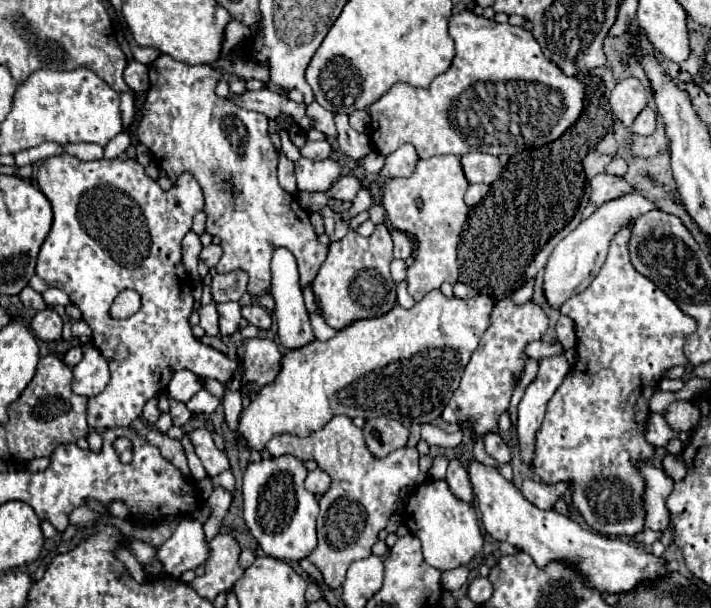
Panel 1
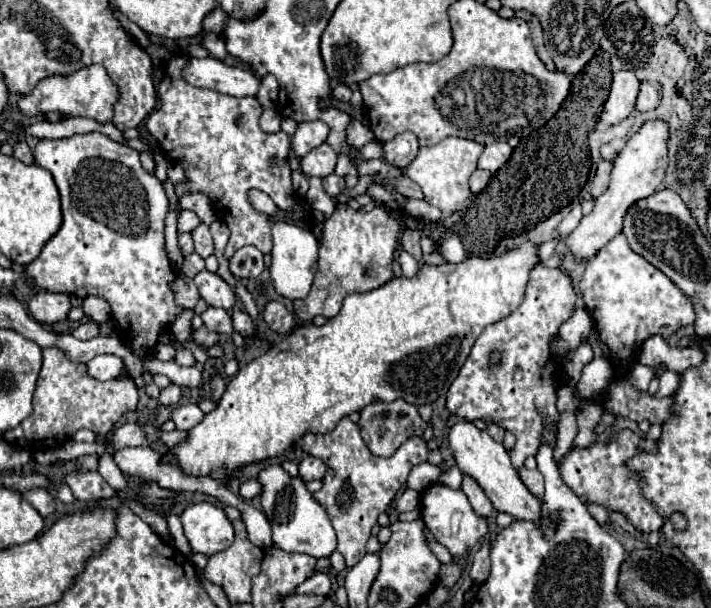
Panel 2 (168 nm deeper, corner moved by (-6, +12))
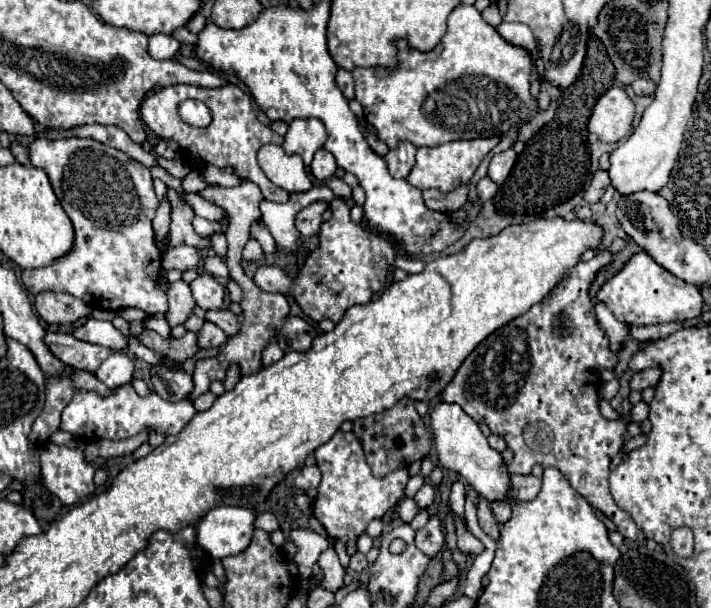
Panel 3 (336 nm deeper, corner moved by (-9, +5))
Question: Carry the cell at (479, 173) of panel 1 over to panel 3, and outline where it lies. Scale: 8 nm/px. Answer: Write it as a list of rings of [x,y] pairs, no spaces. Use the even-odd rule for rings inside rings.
[[[506,149],[506,151],[498,153],[498,155],[494,155],[492,161],[490,161],[490,167],[488,167],[488,177],[490,177],[494,183],[502,185],[504,179],[510,175],[510,169],[512,169],[514,161],[516,161],[514,149]]]

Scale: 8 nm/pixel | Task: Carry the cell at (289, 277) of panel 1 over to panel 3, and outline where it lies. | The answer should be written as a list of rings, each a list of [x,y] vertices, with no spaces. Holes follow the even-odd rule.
[[[316,185],[314,189],[306,193],[292,193],[288,203],[272,203],[272,201],[262,201],[260,211],[262,211],[262,223],[268,227],[270,235],[276,241],[276,247],[284,255],[296,255],[300,251],[312,253],[318,249],[318,237],[302,237],[296,227],[294,219],[298,211],[302,211],[306,205],[310,205],[316,199],[332,199],[334,193],[330,187]]]

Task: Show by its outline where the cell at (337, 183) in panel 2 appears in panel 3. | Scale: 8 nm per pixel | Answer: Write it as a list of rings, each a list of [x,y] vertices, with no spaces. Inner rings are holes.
[[[314,201],[296,215],[296,229],[300,231],[302,237],[318,235],[318,229],[322,225],[322,213],[326,209],[328,209],[328,201]]]

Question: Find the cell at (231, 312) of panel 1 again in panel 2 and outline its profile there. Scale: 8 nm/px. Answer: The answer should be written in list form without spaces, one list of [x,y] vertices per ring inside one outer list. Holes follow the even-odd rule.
[[[203,270],[195,276],[195,284],[199,288],[201,298],[209,306],[217,306],[217,308],[223,308],[223,310],[231,310],[235,306],[235,300],[237,300],[235,292],[219,274]]]

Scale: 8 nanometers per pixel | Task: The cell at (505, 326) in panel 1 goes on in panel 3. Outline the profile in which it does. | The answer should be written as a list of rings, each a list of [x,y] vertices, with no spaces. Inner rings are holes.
[[[616,239],[610,249],[598,253],[590,261],[580,261],[574,265],[558,285],[536,305],[532,305],[524,315],[516,317],[514,321],[506,323],[504,327],[496,329],[490,337],[486,337],[462,363],[456,377],[444,389],[442,397],[446,403],[456,403],[462,407],[466,415],[470,415],[476,423],[484,423],[490,427],[492,433],[498,433],[506,439],[506,445],[514,451],[514,459],[508,465],[510,473],[528,475],[530,469],[538,463],[542,467],[556,467],[568,479],[570,487],[580,493],[596,511],[604,513],[612,519],[618,527],[622,537],[632,541],[646,541],[640,527],[626,515],[624,509],[616,505],[610,495],[608,475],[610,475],[610,461],[620,453],[620,447],[626,443],[624,433],[628,423],[626,421],[610,421],[600,415],[598,411],[598,385],[600,379],[594,371],[600,369],[614,369],[616,357],[608,349],[608,337],[598,327],[594,305],[588,297],[590,283],[594,275],[610,263],[610,253],[624,247],[624,241]],[[540,425],[546,425],[548,431],[538,431]]]

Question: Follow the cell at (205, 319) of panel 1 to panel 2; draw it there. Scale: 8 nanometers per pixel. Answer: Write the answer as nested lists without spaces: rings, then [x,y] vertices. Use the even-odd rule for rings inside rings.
[[[207,308],[203,314],[203,324],[211,330],[211,332],[217,332],[217,334],[231,334],[233,332],[233,326],[231,326],[231,316],[227,310],[223,308]]]

